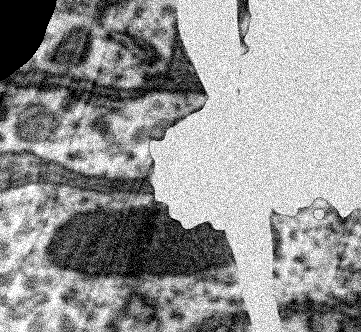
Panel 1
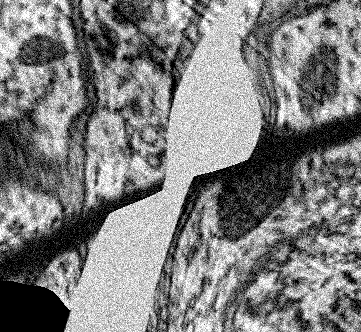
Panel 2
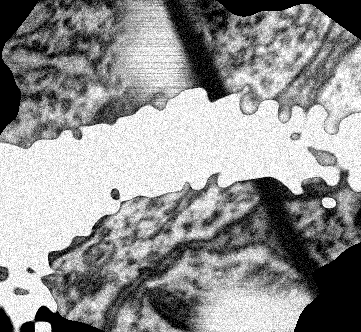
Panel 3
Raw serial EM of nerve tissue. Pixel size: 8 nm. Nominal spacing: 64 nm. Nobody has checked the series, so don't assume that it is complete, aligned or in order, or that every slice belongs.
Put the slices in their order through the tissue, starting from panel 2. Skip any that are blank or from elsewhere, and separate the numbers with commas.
2, 3, 1

